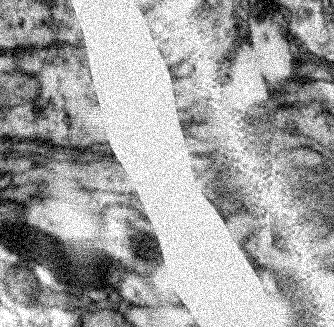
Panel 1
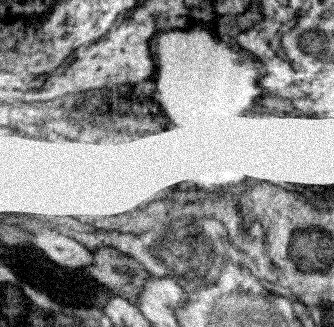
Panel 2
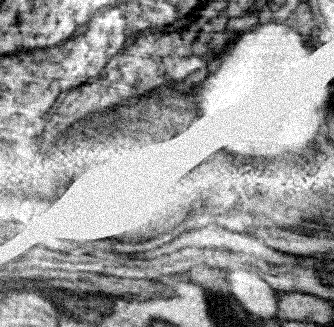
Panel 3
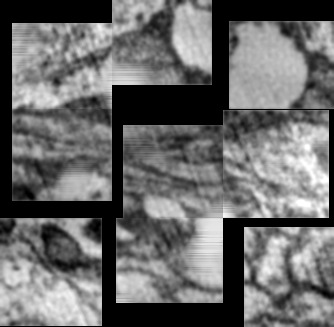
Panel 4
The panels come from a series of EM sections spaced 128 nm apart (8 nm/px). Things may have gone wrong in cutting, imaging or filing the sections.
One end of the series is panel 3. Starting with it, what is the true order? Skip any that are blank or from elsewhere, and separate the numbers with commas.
3, 4, 2, 1

